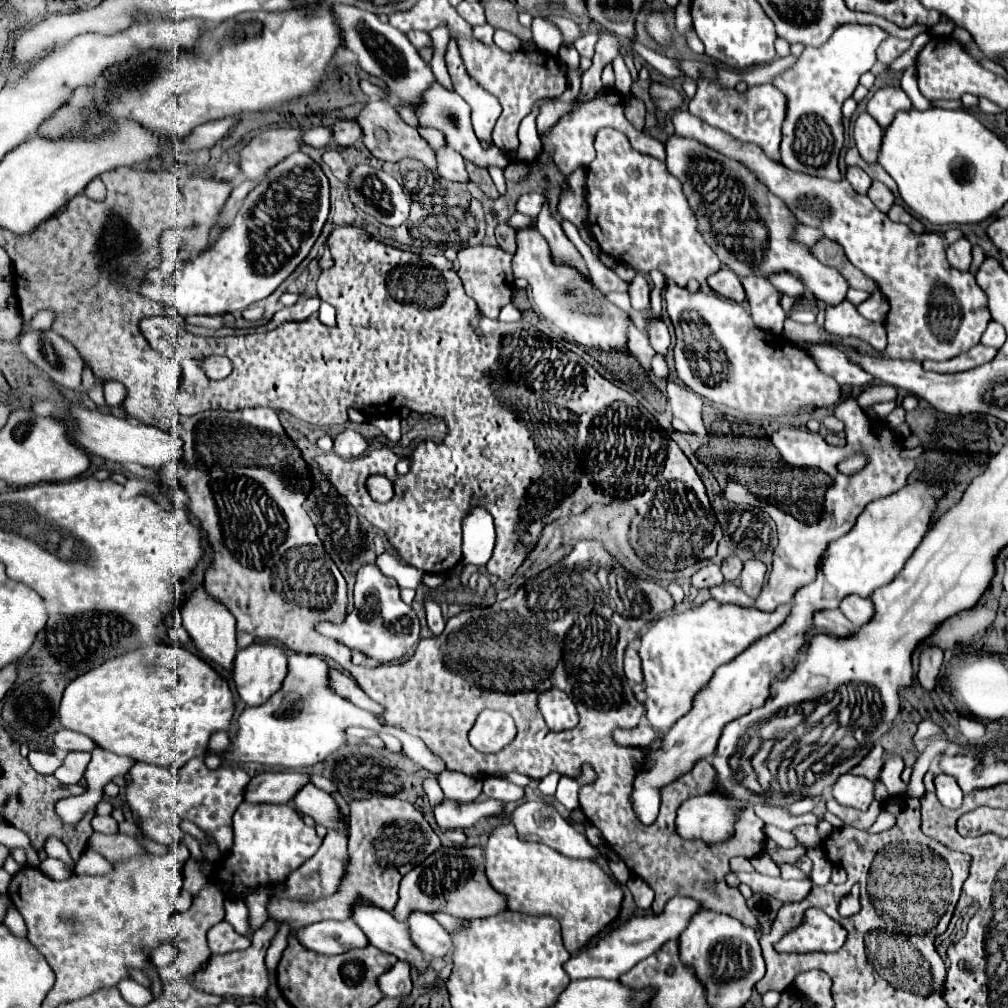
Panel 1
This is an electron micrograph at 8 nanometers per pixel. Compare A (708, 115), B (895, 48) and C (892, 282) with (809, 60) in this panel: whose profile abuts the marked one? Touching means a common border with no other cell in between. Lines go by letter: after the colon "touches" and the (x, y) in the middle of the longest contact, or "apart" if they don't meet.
A: touches (783, 120)
B: touches (879, 46)
C: touches (809, 174)

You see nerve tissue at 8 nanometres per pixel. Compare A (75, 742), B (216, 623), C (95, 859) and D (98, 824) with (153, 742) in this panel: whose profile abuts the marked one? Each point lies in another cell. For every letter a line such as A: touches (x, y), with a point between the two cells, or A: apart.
A: touches (81, 733)
B: touches (210, 662)
C: apart
D: apart

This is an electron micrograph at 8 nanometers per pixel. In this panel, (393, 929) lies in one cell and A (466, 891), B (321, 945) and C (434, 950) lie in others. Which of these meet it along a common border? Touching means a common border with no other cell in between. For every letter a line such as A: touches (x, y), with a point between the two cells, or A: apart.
A: touches (397, 918)
B: touches (359, 929)
C: touches (413, 943)

